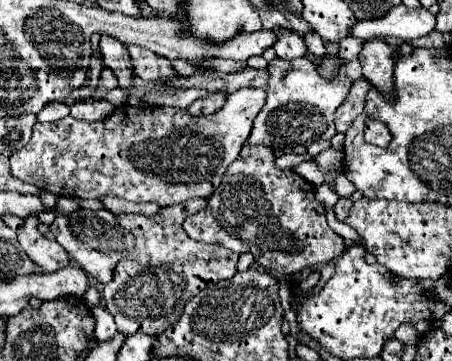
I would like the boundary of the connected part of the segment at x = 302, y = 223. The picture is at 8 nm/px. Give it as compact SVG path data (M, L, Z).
M245 143L237 161L229 165L225 179L213 191L207 205L199 209L195 215L187 217L183 221L185 233L203 243L217 243L233 253L251 253L255 257L255 263L277 271L281 275L293 275L303 269L313 269L331 263L345 251L345 241L341 235L337 235L325 219L325 207L315 199L315 187L307 183L303 177L299 177L293 169L279 169L275 165L275 155L265 145L249 145Z

